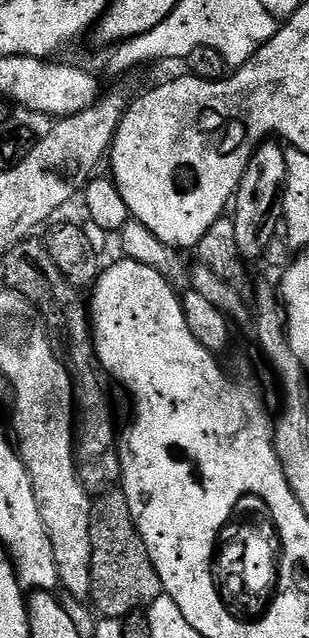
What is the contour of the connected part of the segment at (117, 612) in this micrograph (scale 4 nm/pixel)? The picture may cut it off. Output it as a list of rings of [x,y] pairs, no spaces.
[[[112,487],[99,494],[92,501],[92,514],[90,515],[90,583],[92,592],[90,600],[94,608],[100,612],[104,619],[128,619],[131,613],[147,610],[164,593],[162,583],[158,579],[158,571],[142,543],[140,533],[130,511],[130,503],[126,499],[123,488]]]

